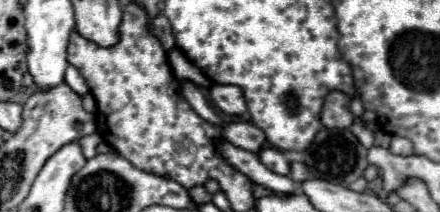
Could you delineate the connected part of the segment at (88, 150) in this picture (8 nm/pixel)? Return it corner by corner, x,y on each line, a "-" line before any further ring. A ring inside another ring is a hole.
92,134
92,136
86,136
86,138
80,138
78,140
78,144
80,144
80,148
82,148
82,154
86,156
86,158
92,158
94,154
96,154
96,146
100,144
100,136
98,134

